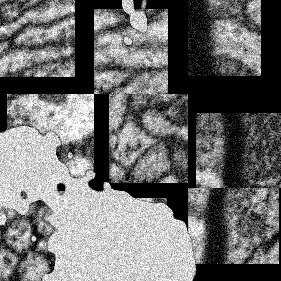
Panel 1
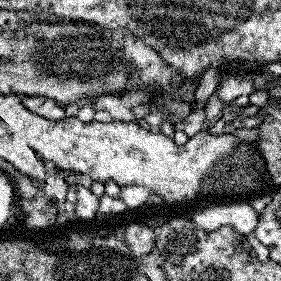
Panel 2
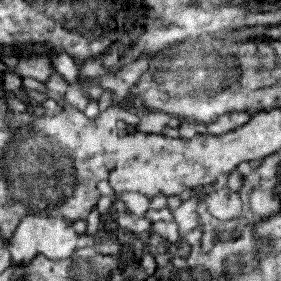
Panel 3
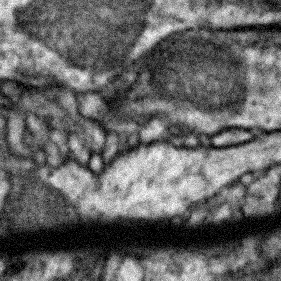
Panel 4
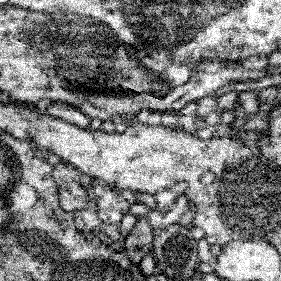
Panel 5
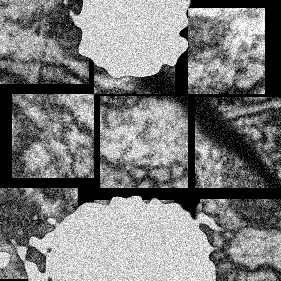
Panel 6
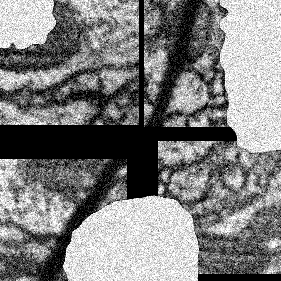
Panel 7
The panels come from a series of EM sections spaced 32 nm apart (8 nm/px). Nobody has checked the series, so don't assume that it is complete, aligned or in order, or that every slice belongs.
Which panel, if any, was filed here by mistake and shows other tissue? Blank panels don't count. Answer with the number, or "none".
1

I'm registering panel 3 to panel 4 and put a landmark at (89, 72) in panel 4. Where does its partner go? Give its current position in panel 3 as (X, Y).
(87, 40)

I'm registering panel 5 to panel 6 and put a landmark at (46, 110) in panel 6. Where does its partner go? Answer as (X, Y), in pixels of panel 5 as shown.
(32, 147)

